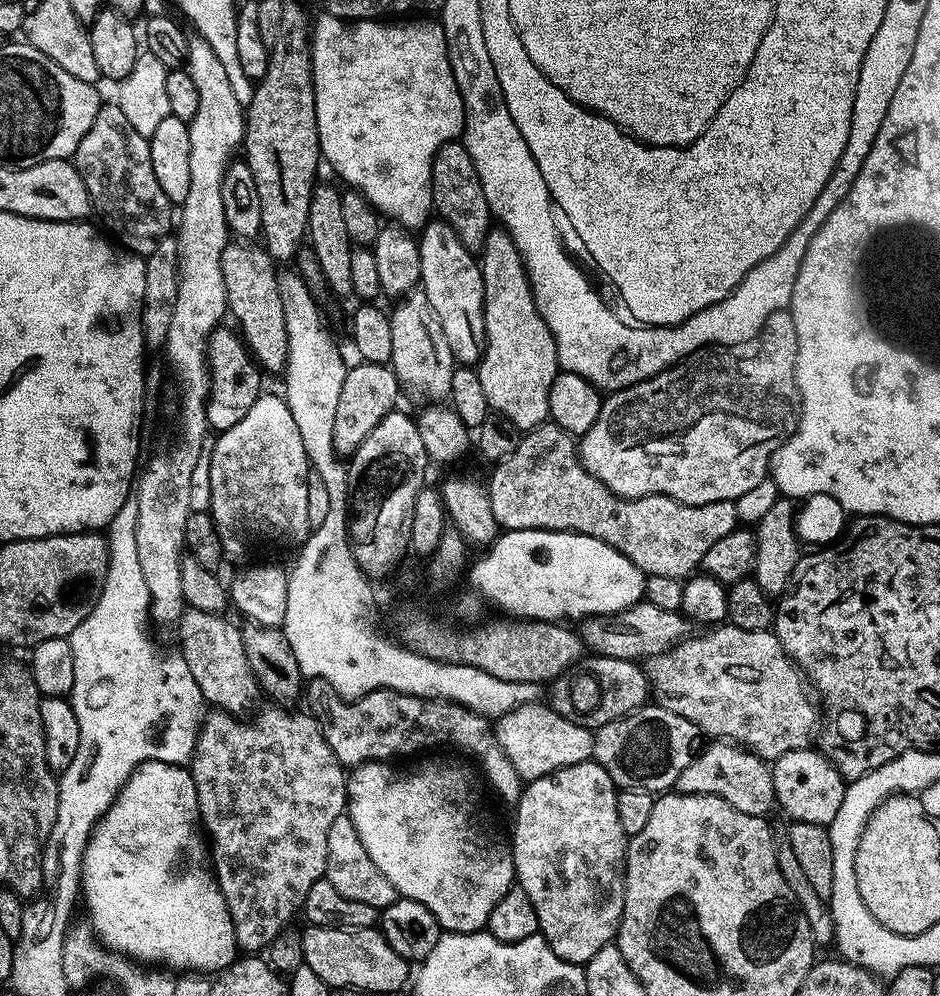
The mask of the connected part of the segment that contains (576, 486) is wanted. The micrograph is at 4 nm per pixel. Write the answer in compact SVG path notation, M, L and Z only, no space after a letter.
M545 422L527 431L515 447L499 457L495 464L490 480L486 483L486 495L501 529L546 529L548 532L574 532L596 536L604 544L622 553L647 577L687 577L701 565L708 549L738 526L736 503L731 500L682 504L660 493L628 500L613 495L604 483L594 479L580 463L575 439L551 422Z

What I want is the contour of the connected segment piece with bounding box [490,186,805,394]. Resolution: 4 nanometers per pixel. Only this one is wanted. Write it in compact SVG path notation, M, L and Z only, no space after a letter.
M547 187L543 188L516 188L520 192L520 200L508 200L508 196L495 196L491 199L491 211L500 216L499 223L507 228L512 235L516 249L524 258L524 270L528 273L528 283L534 286L534 295L537 308L542 310L544 321L552 329L552 337L558 341L558 360L566 366L567 371L586 374L586 379L593 388L611 394L648 380L657 372L664 372L681 363L686 357L699 347L709 346L709 341L722 340L729 343L744 340L761 326L771 311L779 308L788 308L792 302L794 282L798 278L798 270L804 261L805 245L789 242L784 244L770 258L756 264L741 278L740 285L733 290L732 300L722 304L720 308L703 308L701 316L695 320L684 321L681 325L658 328L655 326L634 326L623 324L610 309L603 299L597 304L592 304L592 344L572 344L572 328L588 328L588 296L580 296L580 279L586 275L585 269L570 255L560 239L560 231L556 229L554 204L550 199Z

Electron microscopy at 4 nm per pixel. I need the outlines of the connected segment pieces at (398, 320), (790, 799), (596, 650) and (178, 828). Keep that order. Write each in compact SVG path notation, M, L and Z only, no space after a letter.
M422 290L407 293L397 304L400 305L390 312L393 336L390 367L396 381L405 389L417 388L422 395L433 396L433 401L443 401L450 397L450 378L454 378L458 361L450 350L442 322L438 322L438 314L434 314L434 306L430 306Z
M811 747L790 750L775 760L771 770L776 804L789 816L789 821L814 822L825 826L834 822L834 814L838 814L838 806L842 803L846 781L823 752Z
M641 602L612 616L592 616L579 621L578 633L585 649L597 656L646 662L651 656L662 654L673 644L689 635L689 621L680 612L658 610L658 606Z
M148 760L133 772L124 784L124 788L116 795L115 802L108 807L106 814L96 824L95 830L88 835L88 845L80 863L80 890L82 904L88 907L87 919L93 932L113 952L121 952L137 962L148 966L167 966L169 969L184 968L188 974L219 974L237 959L236 931L230 918L230 910L222 898L222 890L216 881L209 849L206 847L206 836L202 831L200 807L198 806L198 790L194 786L194 778L187 767L179 764L167 764L161 760Z

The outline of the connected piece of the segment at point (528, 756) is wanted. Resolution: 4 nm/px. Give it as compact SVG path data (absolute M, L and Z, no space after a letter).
M544 702L518 706L510 710L510 714L495 721L494 727L502 750L510 762L514 762L514 768L524 782L537 780L557 772L559 768L592 759L593 729L583 728L562 718L562 714Z

